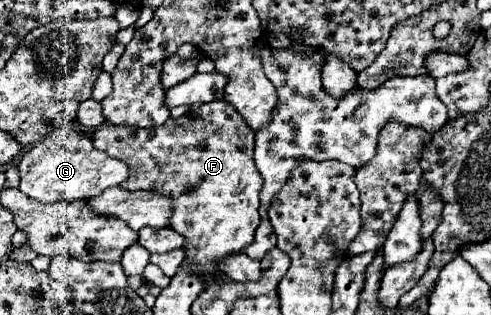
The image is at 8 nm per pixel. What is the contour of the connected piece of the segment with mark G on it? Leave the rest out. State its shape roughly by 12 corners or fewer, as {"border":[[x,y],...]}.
{"border":[[65,128],[19,162],[19,190],[39,202],[89,200],[127,166]]}

